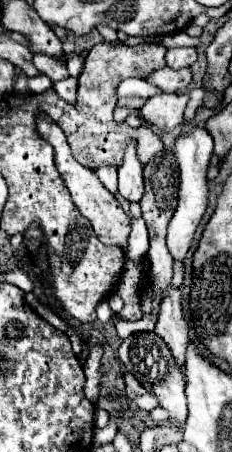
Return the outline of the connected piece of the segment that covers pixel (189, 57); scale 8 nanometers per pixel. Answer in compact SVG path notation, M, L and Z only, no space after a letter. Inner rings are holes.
M168 49L166 65L172 69L190 67L196 61L196 49Z

